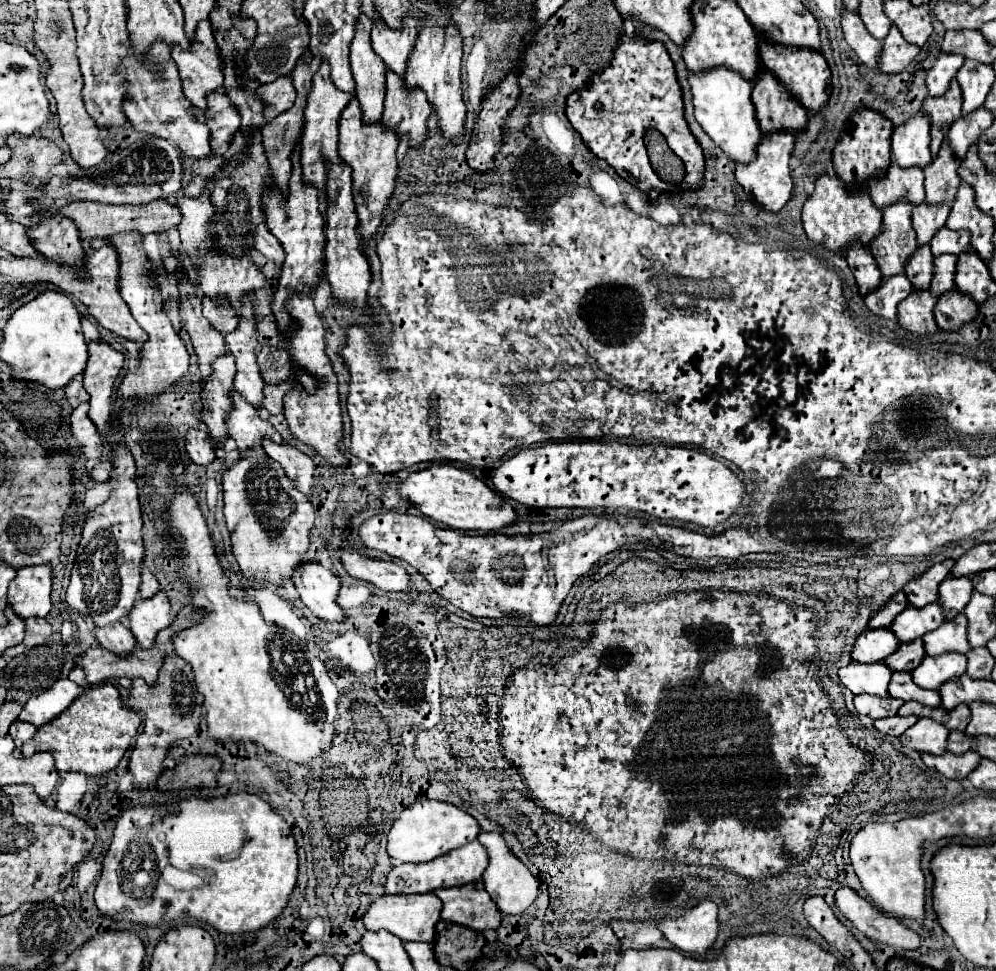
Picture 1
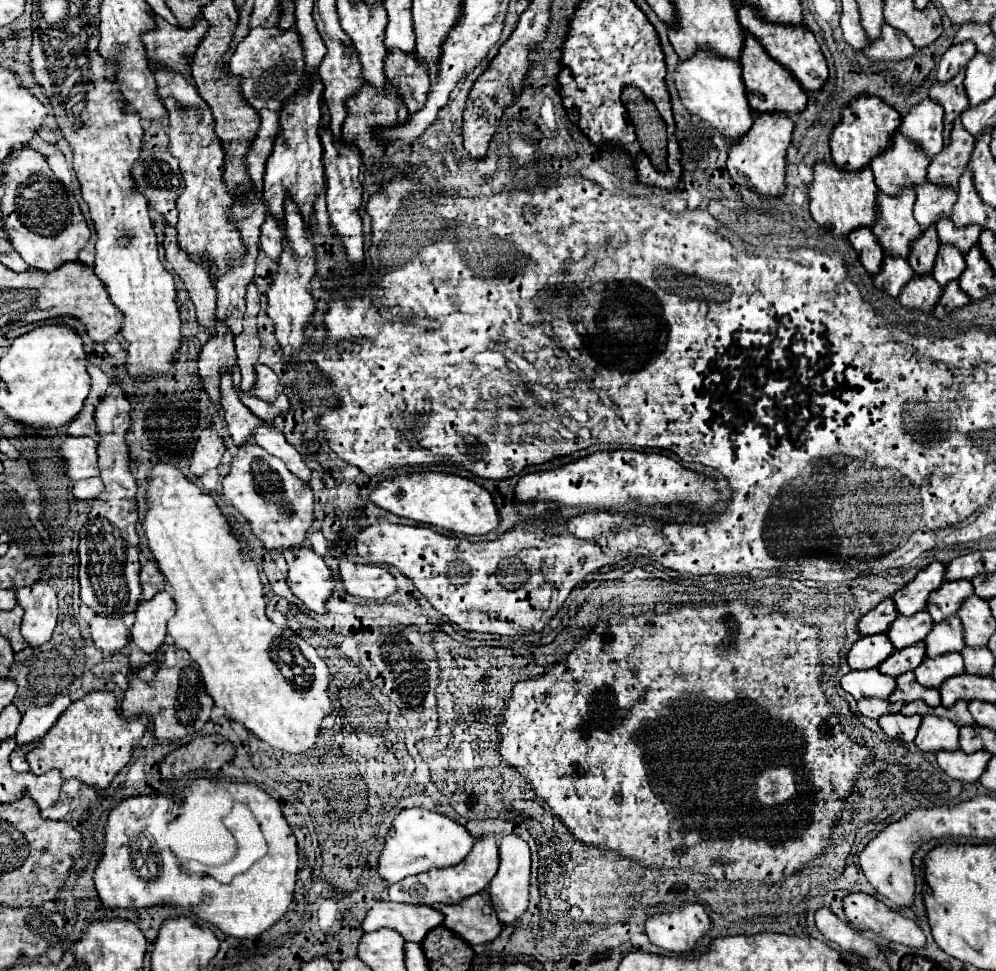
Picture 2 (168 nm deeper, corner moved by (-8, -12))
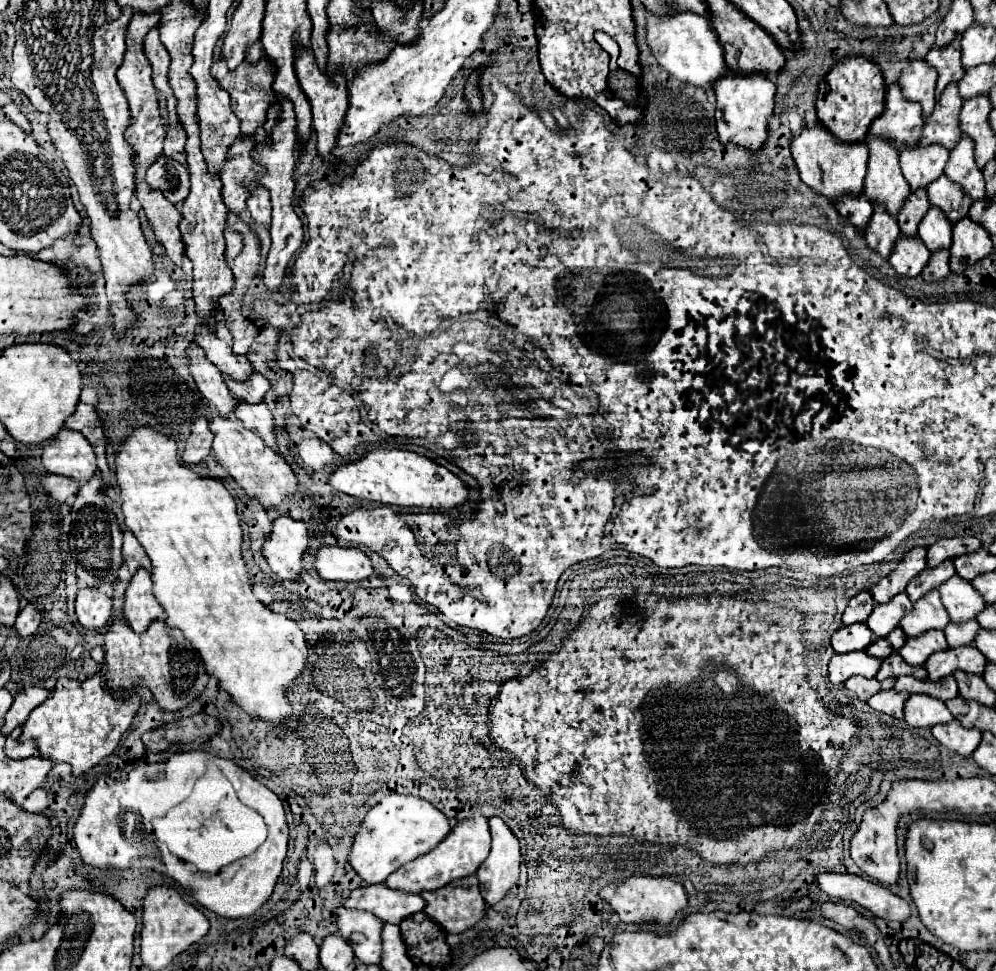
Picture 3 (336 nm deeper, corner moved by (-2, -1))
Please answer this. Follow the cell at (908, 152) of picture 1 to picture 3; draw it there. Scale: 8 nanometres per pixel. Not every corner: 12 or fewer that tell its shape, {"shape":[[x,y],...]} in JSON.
{"shape":[[911,60],[899,78],[905,98],[935,106],[935,68]]}

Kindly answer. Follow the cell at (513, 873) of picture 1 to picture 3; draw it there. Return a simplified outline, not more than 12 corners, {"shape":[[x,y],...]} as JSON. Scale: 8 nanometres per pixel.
{"shape":[[489,818],[493,844],[477,870],[493,906],[519,878],[519,840],[501,818]]}

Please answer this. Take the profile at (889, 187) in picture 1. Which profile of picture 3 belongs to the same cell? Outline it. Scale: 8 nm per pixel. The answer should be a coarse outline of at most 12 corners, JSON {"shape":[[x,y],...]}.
{"shape":[[889,84],[885,110],[873,120],[873,136],[889,136],[897,148],[921,140],[919,104],[903,100]]}

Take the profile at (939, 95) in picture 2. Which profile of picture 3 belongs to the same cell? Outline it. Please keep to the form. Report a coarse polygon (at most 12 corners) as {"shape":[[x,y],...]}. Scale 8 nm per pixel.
{"shape":[[961,36],[939,48],[931,46],[925,60],[937,68],[935,98],[949,82],[963,78]]}

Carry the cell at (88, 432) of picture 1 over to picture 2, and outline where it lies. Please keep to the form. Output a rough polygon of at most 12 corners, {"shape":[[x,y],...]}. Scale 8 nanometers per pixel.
{"shape":[[67,437],[61,455],[73,481],[99,477],[97,443]]}

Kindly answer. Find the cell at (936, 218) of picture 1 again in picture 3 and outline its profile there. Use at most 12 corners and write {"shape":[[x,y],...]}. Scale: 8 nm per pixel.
{"shape":[[903,148],[901,170],[911,190],[943,174],[949,150]]}

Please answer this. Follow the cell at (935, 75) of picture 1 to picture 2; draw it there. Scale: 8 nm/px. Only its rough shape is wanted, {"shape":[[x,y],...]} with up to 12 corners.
{"shape":[[971,41],[953,45],[941,57],[937,81],[945,83],[975,55]]}

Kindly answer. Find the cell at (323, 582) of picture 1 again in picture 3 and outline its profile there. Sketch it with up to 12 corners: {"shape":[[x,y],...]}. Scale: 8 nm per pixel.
{"shape":[[283,514],[261,552],[279,578],[297,580],[307,526]]}

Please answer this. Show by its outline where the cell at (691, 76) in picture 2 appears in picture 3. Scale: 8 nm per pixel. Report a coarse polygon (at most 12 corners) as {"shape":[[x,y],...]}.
{"shape":[[647,12],[657,62],[689,84],[723,76],[723,48],[705,16]]}

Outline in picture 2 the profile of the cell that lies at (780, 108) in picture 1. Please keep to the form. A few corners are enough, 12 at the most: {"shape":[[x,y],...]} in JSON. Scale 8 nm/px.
{"shape":[[745,33],[743,81],[753,113],[797,115],[799,81]]}

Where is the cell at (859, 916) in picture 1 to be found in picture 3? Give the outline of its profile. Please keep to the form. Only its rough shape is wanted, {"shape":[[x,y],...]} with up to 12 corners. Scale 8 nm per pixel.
{"shape":[[815,874],[835,900],[905,922],[909,904],[855,874]]}

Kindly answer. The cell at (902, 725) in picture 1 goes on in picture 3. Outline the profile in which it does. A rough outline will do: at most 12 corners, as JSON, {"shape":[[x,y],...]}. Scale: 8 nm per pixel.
{"shape":[[881,690],[867,704],[883,714],[903,718],[909,692]]}

